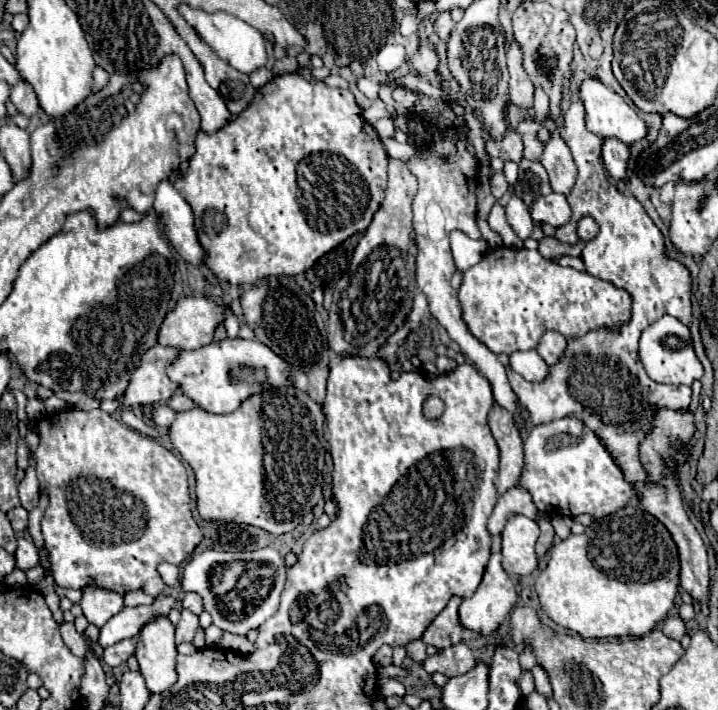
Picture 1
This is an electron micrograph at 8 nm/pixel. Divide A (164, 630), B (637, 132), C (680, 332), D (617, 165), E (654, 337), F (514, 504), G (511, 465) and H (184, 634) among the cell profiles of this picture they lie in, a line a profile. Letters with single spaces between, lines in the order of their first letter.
A
B
C E
D
F
G
H

